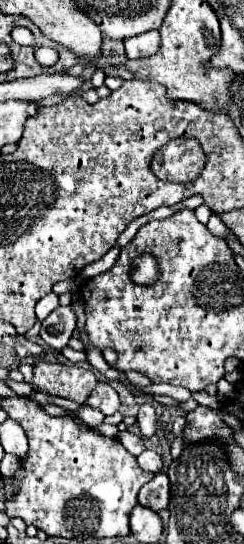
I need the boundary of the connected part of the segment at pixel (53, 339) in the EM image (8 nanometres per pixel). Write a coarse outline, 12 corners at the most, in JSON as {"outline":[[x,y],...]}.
{"outline":[[58,306],[42,322],[40,336],[60,352],[72,338],[76,316]]}

